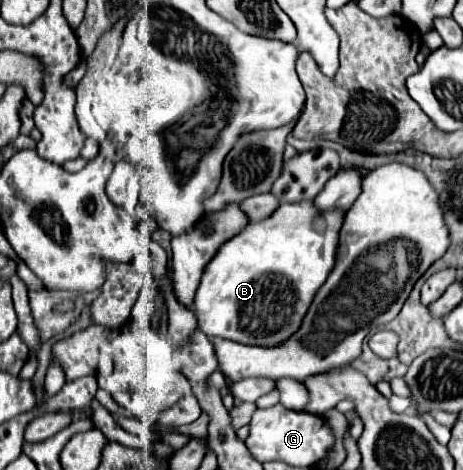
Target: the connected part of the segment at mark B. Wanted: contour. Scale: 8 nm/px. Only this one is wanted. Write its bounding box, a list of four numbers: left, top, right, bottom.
[195,200,345,348]

